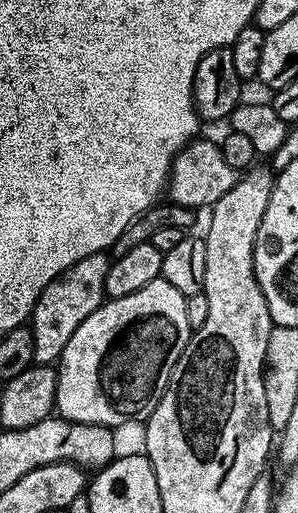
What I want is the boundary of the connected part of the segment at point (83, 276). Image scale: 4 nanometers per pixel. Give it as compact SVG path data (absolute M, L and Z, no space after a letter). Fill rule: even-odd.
M107 252L89 254L81 258L69 270L61 273L56 280L49 282L45 290L41 290L41 298L37 298L35 309L31 311L29 327L33 334L33 354L36 364L54 365L63 355L65 346L69 346L69 338L77 331L77 326L97 310L107 296L105 276L109 274L111 260Z

